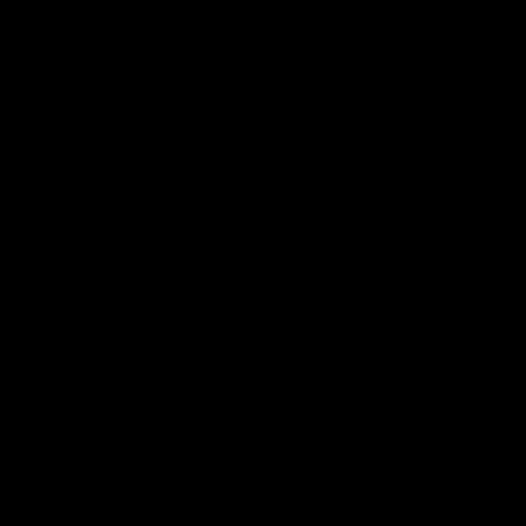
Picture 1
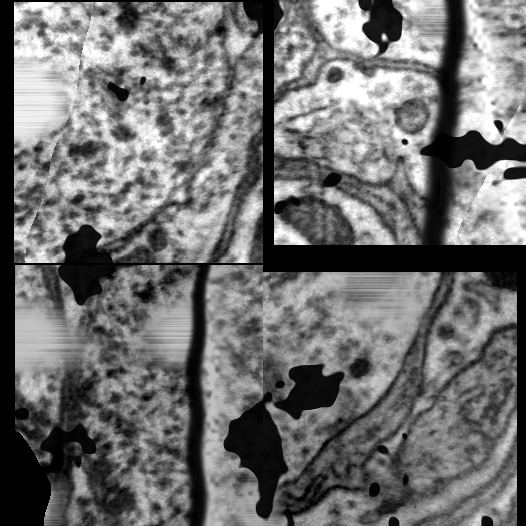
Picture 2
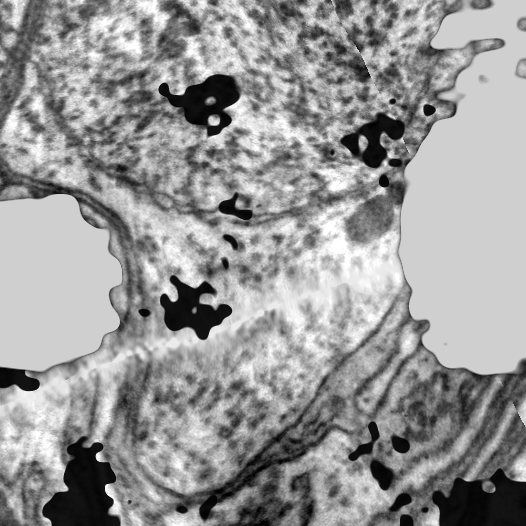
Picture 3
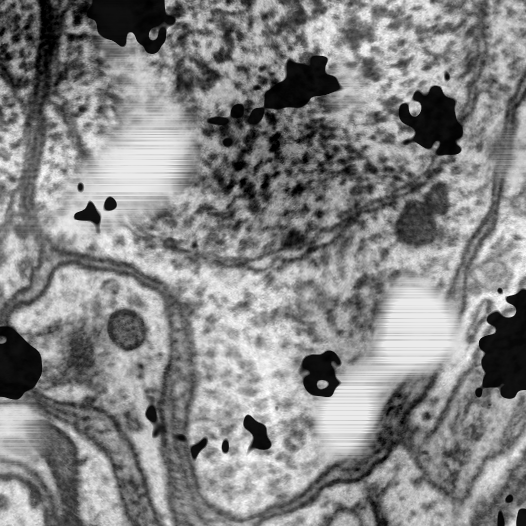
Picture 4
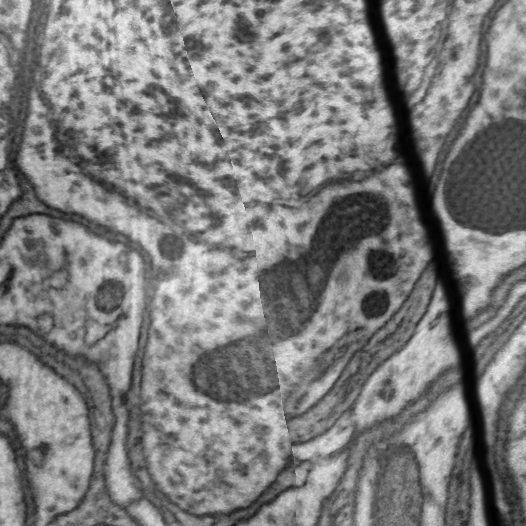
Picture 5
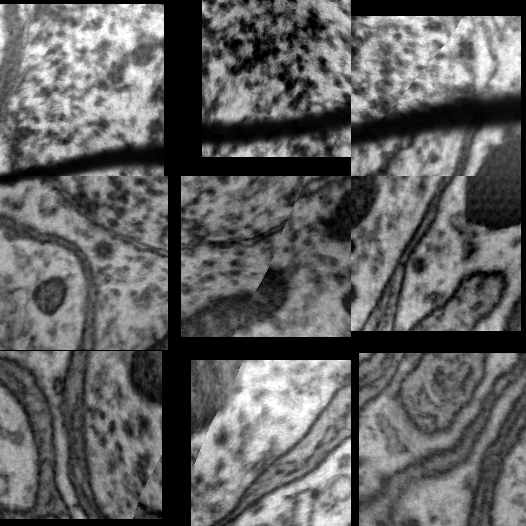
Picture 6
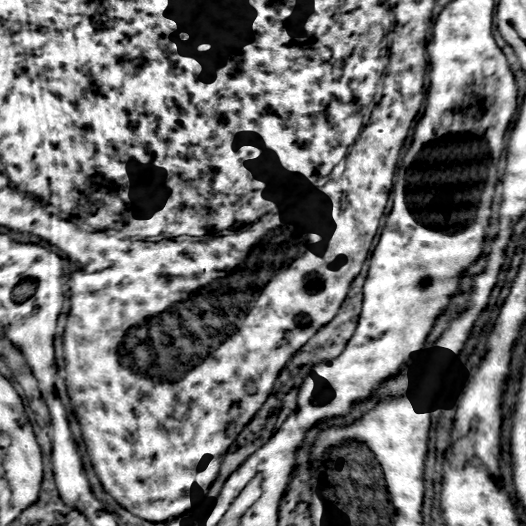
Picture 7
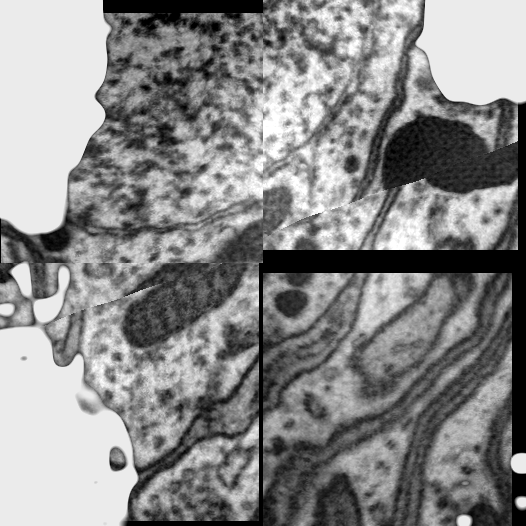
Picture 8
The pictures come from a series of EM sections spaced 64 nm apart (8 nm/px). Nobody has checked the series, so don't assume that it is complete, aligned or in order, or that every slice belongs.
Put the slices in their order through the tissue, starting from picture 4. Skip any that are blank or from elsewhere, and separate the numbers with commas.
4, 3, 2, 6, 8, 5, 7

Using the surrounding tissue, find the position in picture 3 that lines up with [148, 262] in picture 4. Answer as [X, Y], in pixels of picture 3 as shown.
[103, 189]

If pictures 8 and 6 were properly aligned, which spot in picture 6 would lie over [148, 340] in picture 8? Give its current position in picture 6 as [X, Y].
[151, 401]

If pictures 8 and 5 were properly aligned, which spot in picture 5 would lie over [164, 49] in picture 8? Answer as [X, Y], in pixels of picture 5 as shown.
[240, 31]

